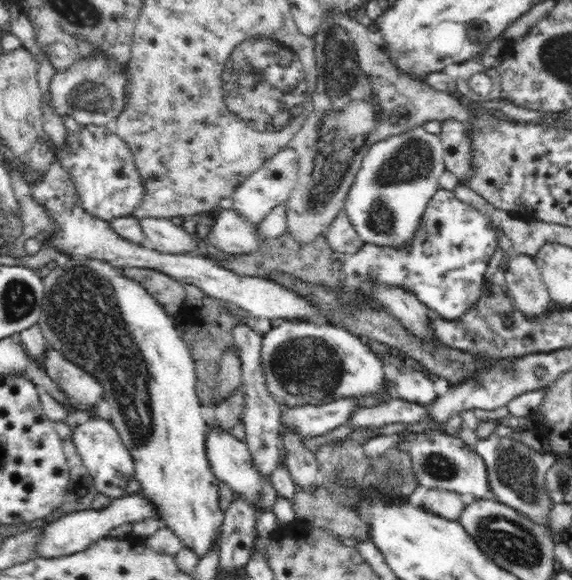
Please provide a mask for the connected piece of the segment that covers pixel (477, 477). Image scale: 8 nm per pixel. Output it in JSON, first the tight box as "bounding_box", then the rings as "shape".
{"bounding_box":[396,430,495,499],"shape":[[[442,430],[426,432],[404,431],[403,440],[396,448],[408,452],[417,482],[429,489],[437,488],[457,494],[469,494],[476,499],[495,499],[487,484],[487,471],[484,460],[457,435]]]}

